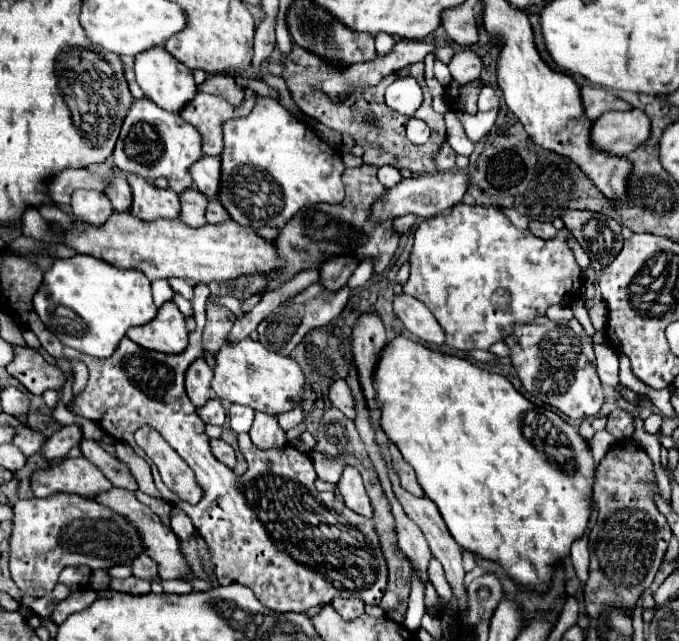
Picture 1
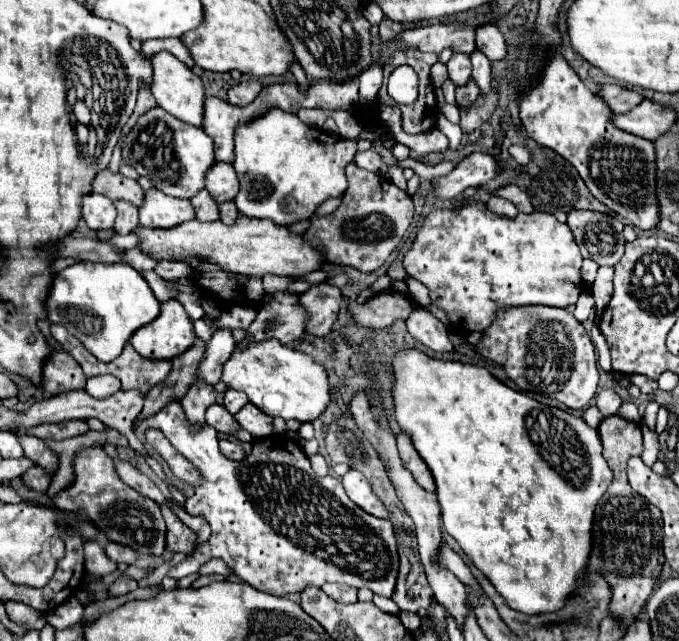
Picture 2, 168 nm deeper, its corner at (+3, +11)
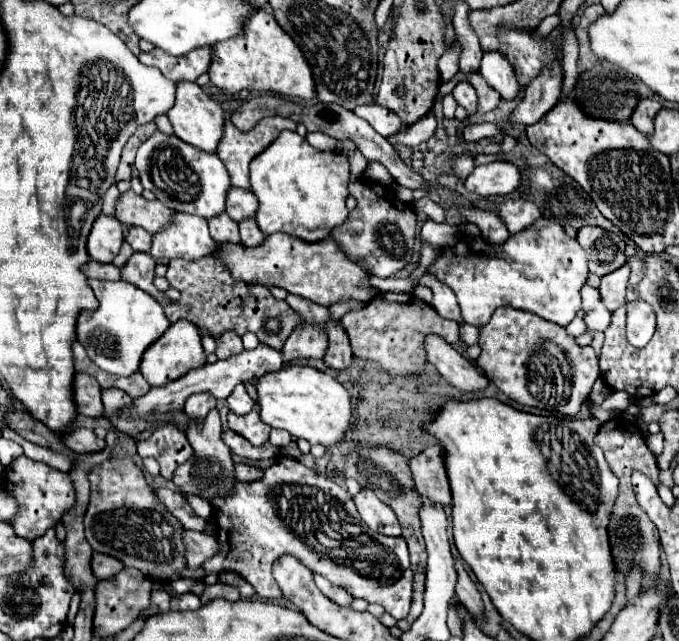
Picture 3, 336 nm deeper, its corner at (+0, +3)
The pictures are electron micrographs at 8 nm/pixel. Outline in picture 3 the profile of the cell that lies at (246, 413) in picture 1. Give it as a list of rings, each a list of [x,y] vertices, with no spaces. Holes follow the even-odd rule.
[[[237,385],[237,389],[233,389],[233,393],[227,397],[227,403],[229,411],[233,411],[235,415],[247,415],[255,405],[255,401],[247,395],[245,385]]]

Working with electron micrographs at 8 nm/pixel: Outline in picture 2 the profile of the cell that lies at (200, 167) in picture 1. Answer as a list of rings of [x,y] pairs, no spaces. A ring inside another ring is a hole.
[[[214,163],[214,169],[210,169],[210,173],[206,175],[206,191],[216,199],[216,203],[234,201],[240,191],[234,167],[226,163]]]

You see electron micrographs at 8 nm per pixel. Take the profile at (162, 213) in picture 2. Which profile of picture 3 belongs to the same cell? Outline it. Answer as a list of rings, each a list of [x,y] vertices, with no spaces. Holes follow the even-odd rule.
[[[173,211],[173,221],[165,229],[153,233],[151,255],[155,259],[199,259],[217,249],[217,243],[211,239],[207,221],[197,215]]]

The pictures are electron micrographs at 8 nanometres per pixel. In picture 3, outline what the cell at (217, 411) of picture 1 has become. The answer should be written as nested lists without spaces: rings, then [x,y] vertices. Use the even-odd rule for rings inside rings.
[[[231,429],[223,431],[221,439],[225,441],[225,445],[239,457],[247,457],[247,459],[271,459],[275,455],[279,455],[279,447],[273,447],[271,443],[261,445],[261,447],[253,447],[249,441],[245,441],[245,437],[233,433]]]

